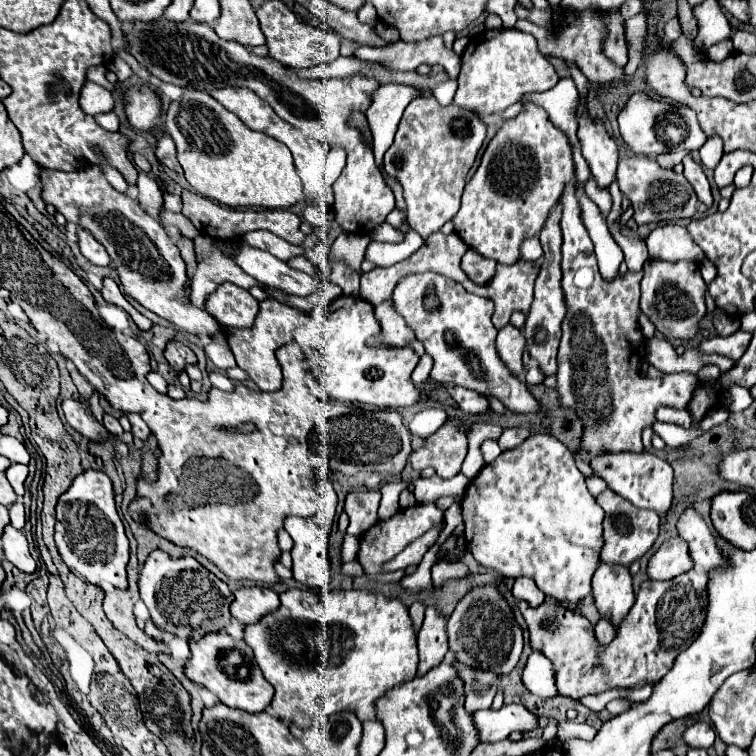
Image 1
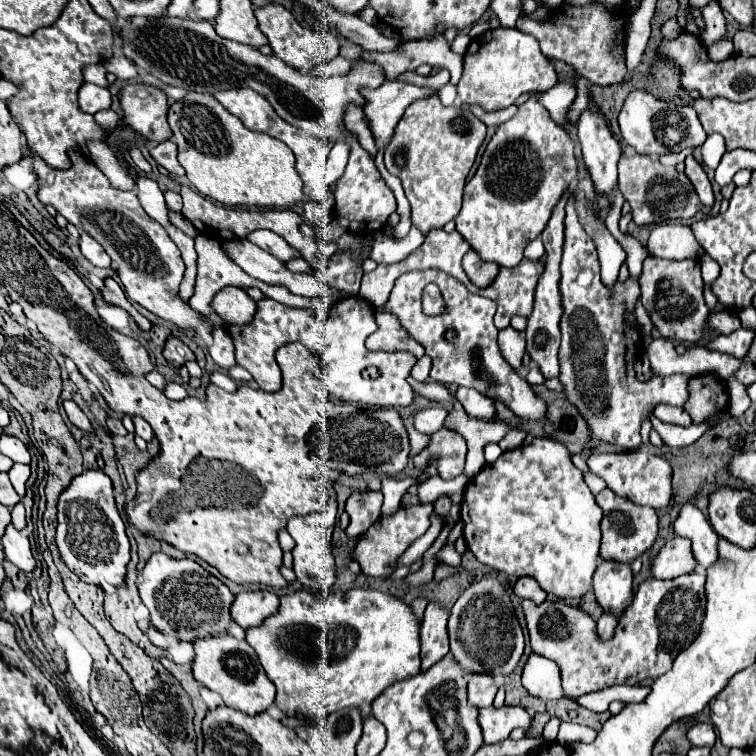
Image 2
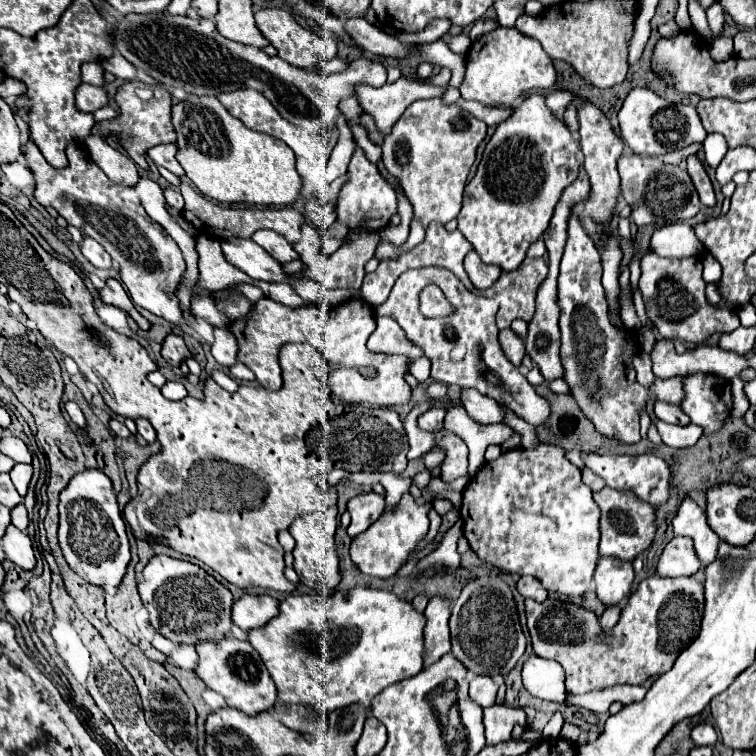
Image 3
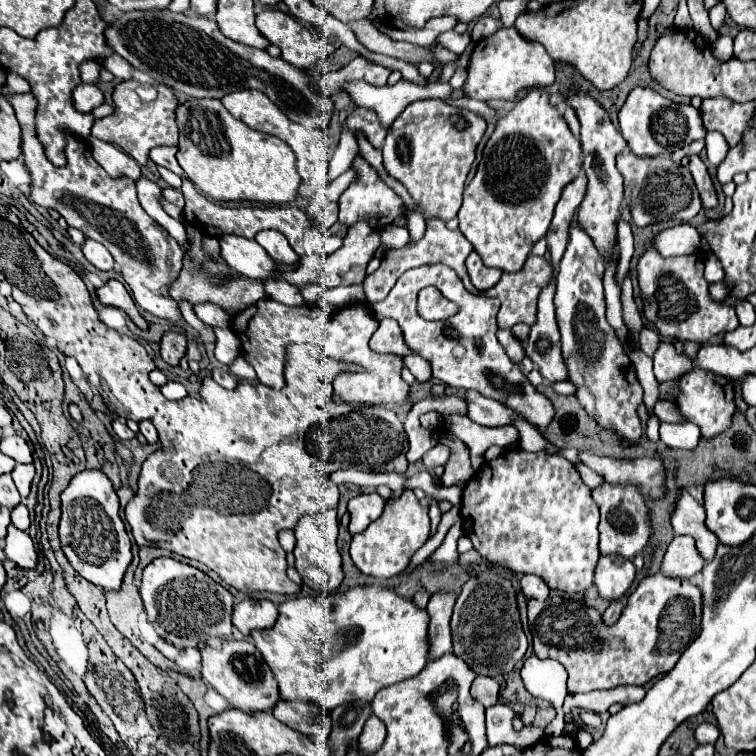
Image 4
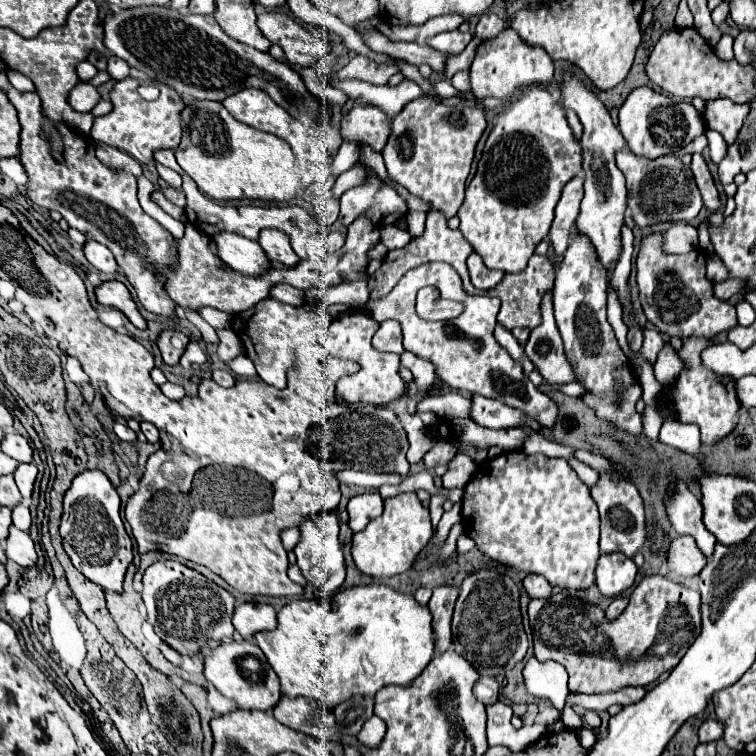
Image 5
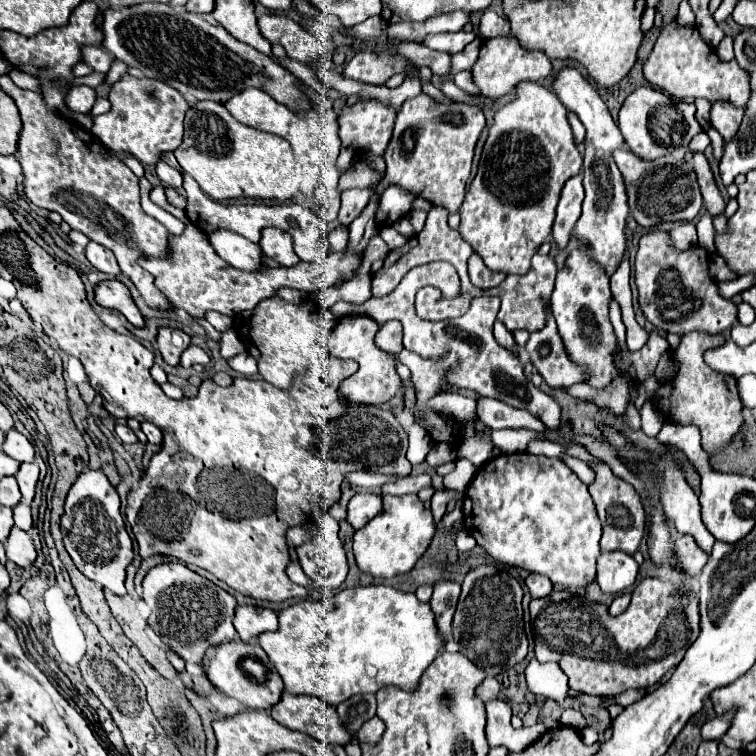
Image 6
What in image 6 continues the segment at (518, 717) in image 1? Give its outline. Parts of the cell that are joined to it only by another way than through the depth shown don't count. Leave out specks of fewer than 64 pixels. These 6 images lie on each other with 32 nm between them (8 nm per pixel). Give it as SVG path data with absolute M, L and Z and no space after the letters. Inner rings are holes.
M496 698L494 702L486 704L488 724L486 724L486 738L490 746L504 746L510 752L520 752L532 742L532 728L516 730L510 724L510 704Z

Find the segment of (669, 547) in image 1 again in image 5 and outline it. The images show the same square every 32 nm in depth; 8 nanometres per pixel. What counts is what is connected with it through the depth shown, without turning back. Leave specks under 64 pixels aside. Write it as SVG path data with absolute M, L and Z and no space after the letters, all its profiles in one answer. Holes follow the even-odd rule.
M678 536L672 540L666 556L666 566L678 576L696 576L704 568L706 558L698 550L692 536Z

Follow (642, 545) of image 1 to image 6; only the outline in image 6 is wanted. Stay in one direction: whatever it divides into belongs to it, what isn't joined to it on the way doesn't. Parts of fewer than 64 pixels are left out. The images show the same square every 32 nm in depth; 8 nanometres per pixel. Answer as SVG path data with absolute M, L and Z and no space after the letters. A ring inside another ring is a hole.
M602 462L602 464L590 464L590 466L596 472L596 480L594 480L594 484L590 484L590 494L594 498L594 504L596 504L600 522L602 522L600 548L602 548L602 552L622 550L628 556L632 556L638 550L638 546L642 544L644 534L646 534L646 514L644 514L642 498L632 484L614 476L612 470L608 468L608 464Z

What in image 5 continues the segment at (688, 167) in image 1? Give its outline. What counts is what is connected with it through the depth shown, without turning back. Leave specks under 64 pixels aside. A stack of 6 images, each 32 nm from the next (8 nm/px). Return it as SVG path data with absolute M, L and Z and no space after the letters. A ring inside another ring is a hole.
M694 154L694 156L692 156L690 168L692 168L694 180L696 180L696 184L698 184L698 190L700 190L700 194L702 194L704 206L706 206L708 210L716 210L716 208L720 206L720 198L718 198L718 190L716 190L716 186L714 186L714 180L712 180L712 176L710 176L710 172L708 172L708 166L706 166L702 154Z

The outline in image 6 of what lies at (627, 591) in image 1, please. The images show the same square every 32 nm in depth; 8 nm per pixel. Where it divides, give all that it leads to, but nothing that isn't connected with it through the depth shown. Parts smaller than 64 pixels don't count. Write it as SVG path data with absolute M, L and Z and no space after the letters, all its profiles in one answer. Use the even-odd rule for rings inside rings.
M602 552L598 558L598 574L596 574L596 582L600 584L604 594L622 594L626 592L638 574L638 564L634 562L632 556L624 556L624 552Z

